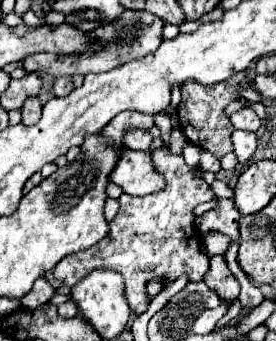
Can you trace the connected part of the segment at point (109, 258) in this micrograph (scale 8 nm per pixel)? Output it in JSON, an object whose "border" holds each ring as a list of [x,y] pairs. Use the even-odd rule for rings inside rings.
{"border":[[[160,147],[152,151],[152,161],[156,171],[160,171],[166,179],[166,187],[158,193],[132,197],[122,195],[120,211],[110,223],[110,233],[100,243],[64,257],[54,269],[54,277],[64,281],[64,285],[74,287],[88,271],[98,267],[108,267],[124,275],[126,281],[126,299],[130,309],[140,315],[148,309],[146,283],[150,277],[168,277],[168,283],[178,279],[182,273],[188,273],[190,281],[202,281],[202,275],[208,271],[208,257],[200,253],[200,239],[196,231],[188,233],[186,229],[194,227],[194,205],[212,201],[216,195],[204,179],[198,179],[194,171],[184,163],[184,157],[170,153],[168,147]]]}

